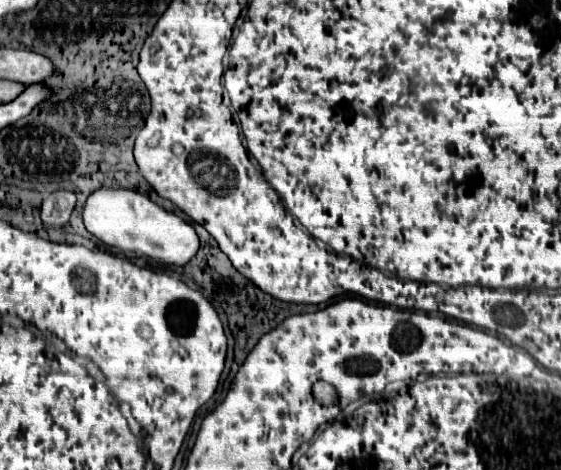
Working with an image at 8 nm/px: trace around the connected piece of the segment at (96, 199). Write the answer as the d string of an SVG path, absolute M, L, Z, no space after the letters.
M99 189L89 195L83 209L85 229L106 246L125 254L137 254L163 263L185 265L199 251L199 237L191 223L131 189Z

